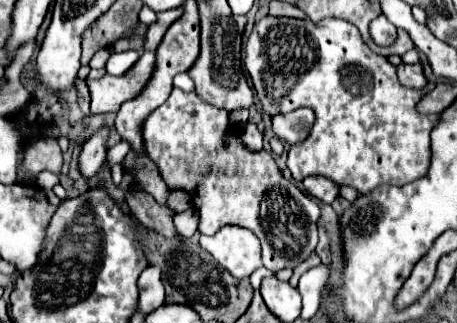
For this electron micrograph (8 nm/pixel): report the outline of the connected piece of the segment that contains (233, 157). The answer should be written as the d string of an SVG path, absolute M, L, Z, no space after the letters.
M174 89L168 101L144 119L140 131L144 139L144 153L158 165L166 185L170 189L184 189L192 195L194 207L200 215L200 233L214 235L224 225L238 225L254 231L262 243L262 263L272 273L278 273L284 267L298 267L316 249L316 221L320 217L318 205L308 195L304 195L294 183L282 177L268 151L252 153L242 145L238 133L232 131L228 113L224 109L210 107L210 103L196 99L194 93Z

